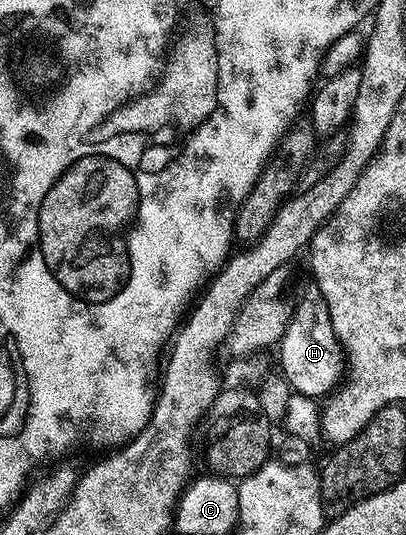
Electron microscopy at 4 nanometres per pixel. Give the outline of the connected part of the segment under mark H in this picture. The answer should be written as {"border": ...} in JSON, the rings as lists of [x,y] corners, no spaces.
{"border":[[[308,283],[303,297],[293,304],[291,321],[282,340],[277,345],[281,375],[291,383],[298,395],[312,398],[326,397],[340,383],[345,372],[343,347],[335,336],[331,319],[327,313],[327,303],[315,283]]]}

